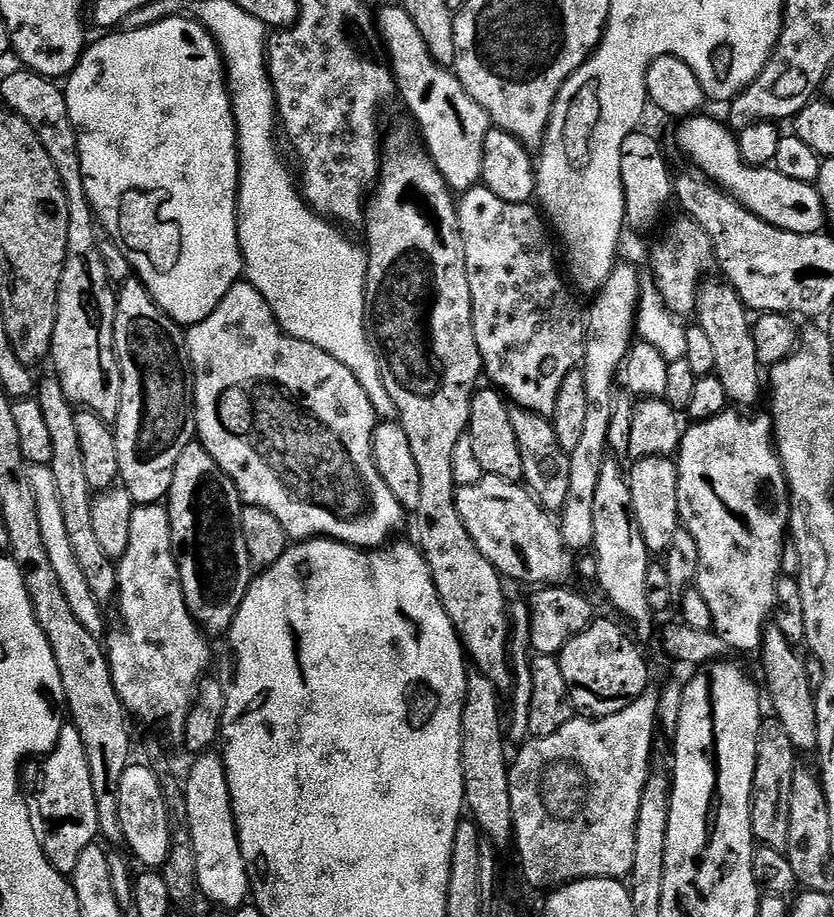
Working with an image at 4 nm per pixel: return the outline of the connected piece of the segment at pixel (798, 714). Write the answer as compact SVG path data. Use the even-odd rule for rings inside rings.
M769 625L764 630L763 640L758 649L758 657L762 664L764 685L767 697L774 710L775 719L786 730L792 747L799 753L815 753L817 748L817 712L814 690L806 679L806 670L803 659L797 658L795 647L783 637L776 625Z

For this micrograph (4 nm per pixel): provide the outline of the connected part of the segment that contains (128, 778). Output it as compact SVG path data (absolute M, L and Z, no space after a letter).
M129 763L128 769L122 774L122 782L118 790L118 818L120 819L120 834L123 843L128 843L128 848L144 863L143 867L148 870L163 869L166 862L166 854L170 844L170 830L168 829L168 819L166 818L166 806L162 798L160 783L156 773L152 771L147 763Z

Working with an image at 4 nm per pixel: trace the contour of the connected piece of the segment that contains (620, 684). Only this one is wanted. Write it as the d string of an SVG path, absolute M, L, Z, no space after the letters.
M593 619L591 626L566 642L558 659L562 666L562 678L566 678L568 700L584 718L618 714L627 701L640 695L650 684L648 664L643 654L612 620Z

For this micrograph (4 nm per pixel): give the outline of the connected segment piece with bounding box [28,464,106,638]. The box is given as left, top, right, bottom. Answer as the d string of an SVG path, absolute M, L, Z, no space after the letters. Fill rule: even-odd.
M29 464L28 477L30 486L34 490L34 498L38 506L38 518L42 524L42 538L46 542L46 551L50 554L50 562L54 566L54 571L58 573L58 582L62 582L62 590L66 593L66 602L70 602L70 610L78 614L78 622L90 630L97 638L103 637L106 632L104 628L104 616L102 606L90 594L90 586L86 583L86 577L82 574L82 569L78 566L78 561L74 558L74 549L70 546L70 537L66 534L66 526L62 519L62 510L58 506L58 493L54 490L54 474L51 467L46 464Z

